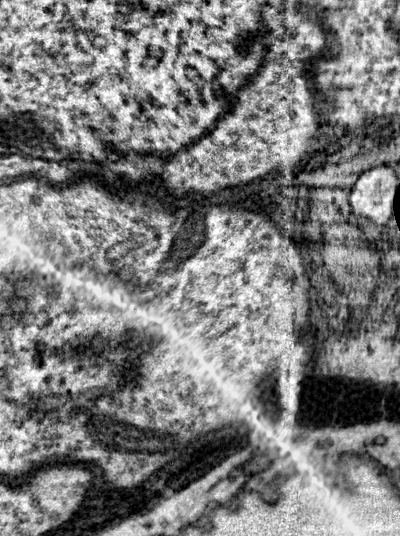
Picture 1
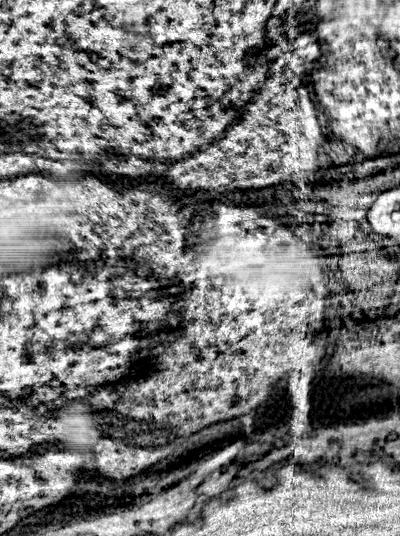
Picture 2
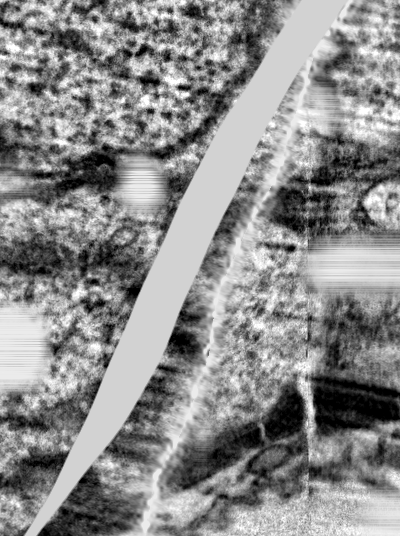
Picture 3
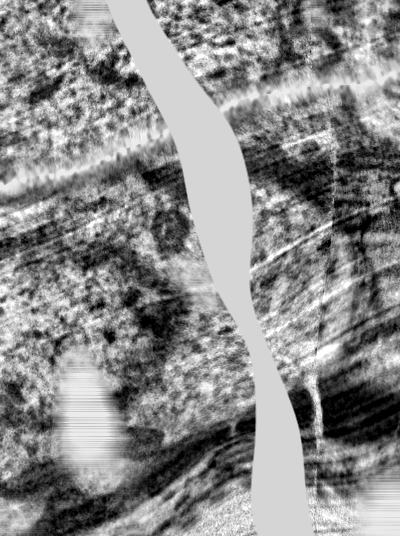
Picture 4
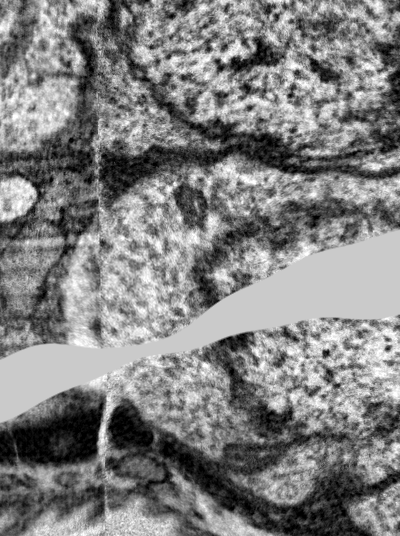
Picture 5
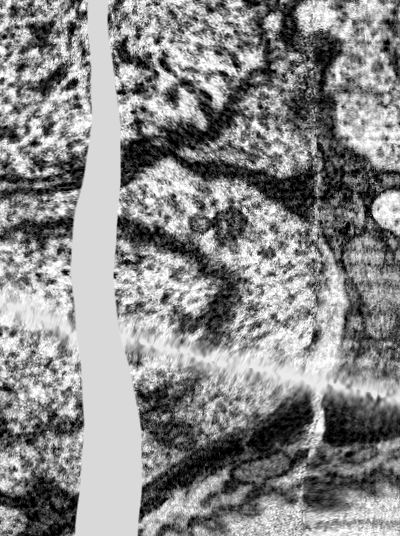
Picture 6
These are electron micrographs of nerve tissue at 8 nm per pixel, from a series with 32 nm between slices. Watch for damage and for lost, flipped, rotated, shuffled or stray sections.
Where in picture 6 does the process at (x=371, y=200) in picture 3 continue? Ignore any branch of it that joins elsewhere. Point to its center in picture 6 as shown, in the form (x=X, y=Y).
(x=394, y=210)

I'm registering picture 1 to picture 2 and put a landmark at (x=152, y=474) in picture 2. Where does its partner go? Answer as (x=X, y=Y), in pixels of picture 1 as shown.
(x=163, y=478)

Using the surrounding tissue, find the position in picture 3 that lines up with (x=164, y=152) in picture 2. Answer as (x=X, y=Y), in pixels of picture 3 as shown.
(x=151, y=147)

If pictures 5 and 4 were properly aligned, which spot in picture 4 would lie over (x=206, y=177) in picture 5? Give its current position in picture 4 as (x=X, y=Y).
(x=151, y=195)

